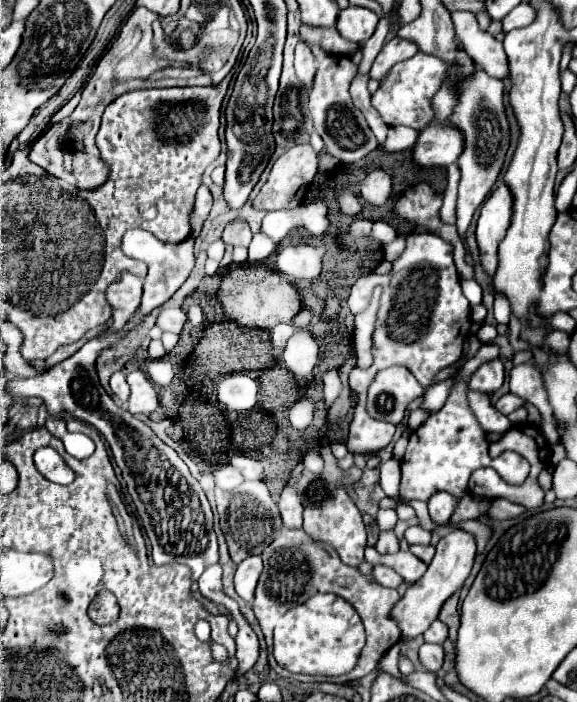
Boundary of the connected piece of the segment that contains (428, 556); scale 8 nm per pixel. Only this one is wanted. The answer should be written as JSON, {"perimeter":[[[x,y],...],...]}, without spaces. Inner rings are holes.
{"perimeter":[[[413,544],[413,546],[409,546],[409,550],[417,556],[417,558],[421,558],[423,562],[431,562],[433,560],[433,554],[435,554],[435,548],[429,544],[429,546],[419,546],[419,544]]]}

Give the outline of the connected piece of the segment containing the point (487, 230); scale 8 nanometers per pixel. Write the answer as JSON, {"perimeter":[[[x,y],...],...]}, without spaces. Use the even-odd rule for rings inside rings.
{"perimeter":[[[501,184],[483,204],[477,220],[477,244],[481,250],[481,266],[487,274],[497,270],[497,248],[505,238],[509,220],[513,214],[513,196],[509,196],[509,186]]]}

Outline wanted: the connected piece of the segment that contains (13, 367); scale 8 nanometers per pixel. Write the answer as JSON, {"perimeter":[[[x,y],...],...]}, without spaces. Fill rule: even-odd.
{"perimeter":[[[7,350],[5,356],[1,358],[1,364],[5,370],[9,370],[17,378],[31,378],[31,376],[41,376],[45,368],[35,368],[29,362],[25,362],[15,350]]]}

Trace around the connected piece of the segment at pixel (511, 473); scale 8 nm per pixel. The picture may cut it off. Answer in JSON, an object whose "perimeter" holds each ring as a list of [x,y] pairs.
{"perimeter":[[[459,372],[451,376],[455,380],[445,406],[431,414],[415,432],[409,436],[407,452],[401,460],[401,498],[413,498],[427,502],[435,492],[445,490],[457,498],[467,494],[467,482],[473,470],[489,466],[495,468],[509,484],[525,482],[529,474],[529,462],[517,452],[505,450],[497,458],[489,456],[487,432],[479,426],[473,410],[467,402],[467,380],[459,378]]]}

